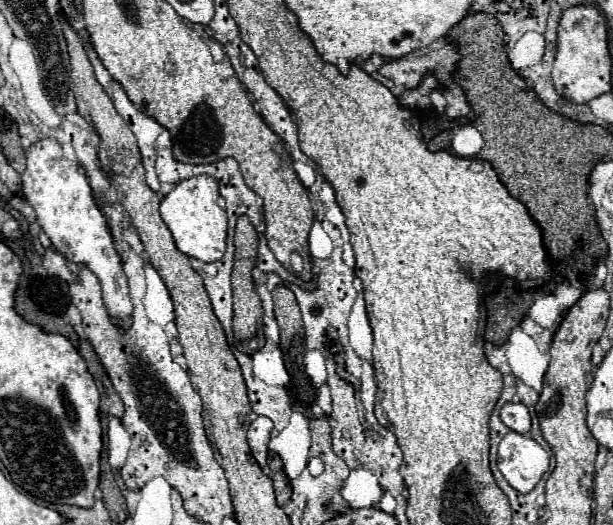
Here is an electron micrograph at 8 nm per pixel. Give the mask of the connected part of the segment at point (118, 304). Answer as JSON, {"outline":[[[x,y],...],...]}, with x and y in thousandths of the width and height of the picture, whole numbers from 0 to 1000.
{"outline":[[[69,263],[42,286],[42,324],[36,331],[36,370],[59,400],[59,419],[62,419],[65,434],[75,442],[75,450],[85,457],[88,472],[95,472],[95,480],[101,480],[101,488],[108,488],[111,495],[117,495],[124,503],[137,503],[140,510],[147,510],[157,522],[157,530],[166,541],[166,568],[170,568],[173,590],[179,594],[179,610],[186,610],[186,617],[199,617],[199,625],[206,625],[206,617],[212,617],[212,594],[215,594],[209,533],[206,533],[206,522],[199,518],[199,495],[189,480],[186,453],[179,450],[179,430],[173,427],[173,411],[150,373],[147,343],[144,343],[137,320],[127,309],[104,301],[101,278],[88,263]]]}

